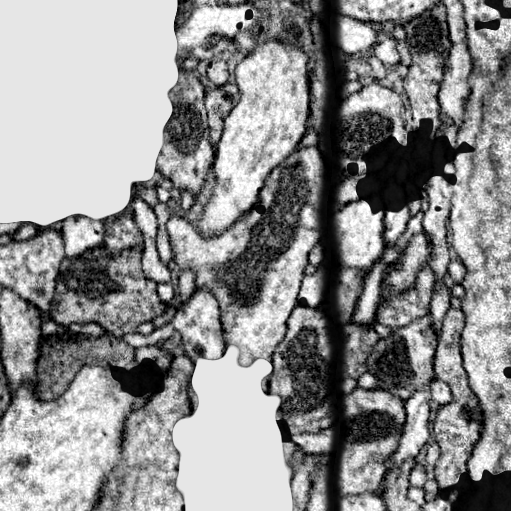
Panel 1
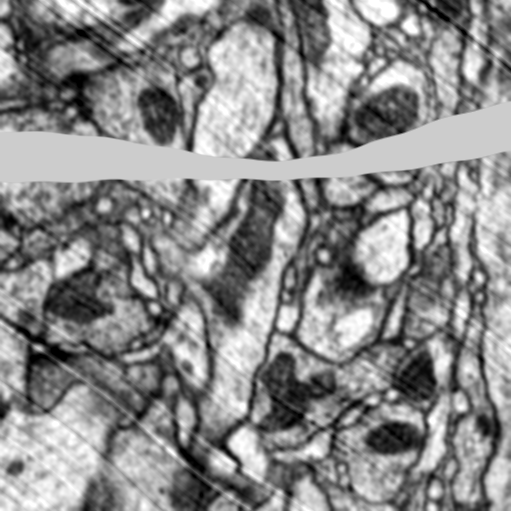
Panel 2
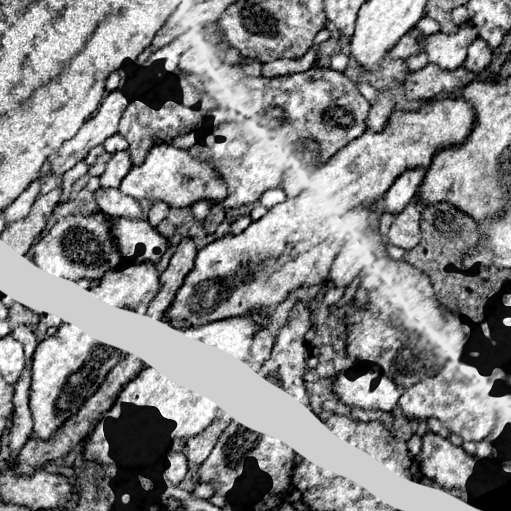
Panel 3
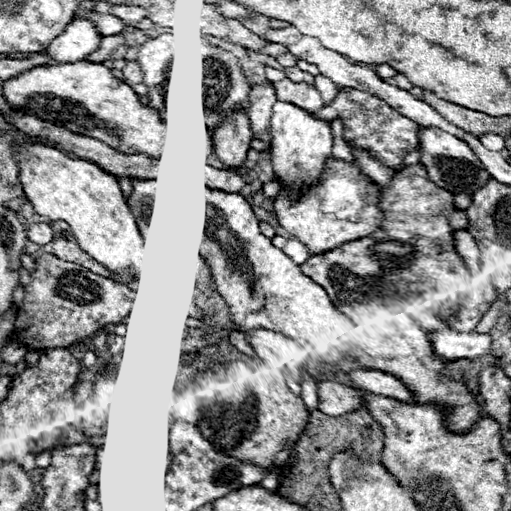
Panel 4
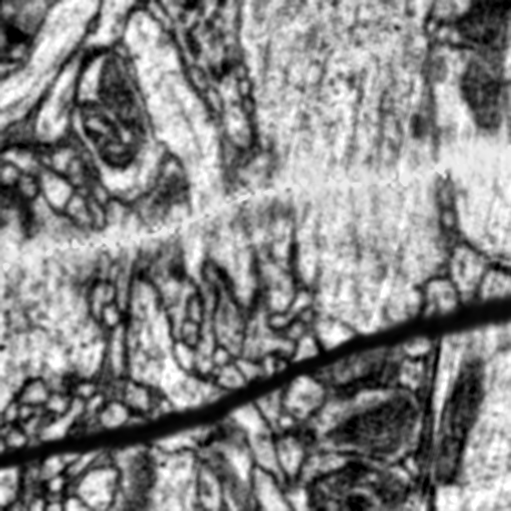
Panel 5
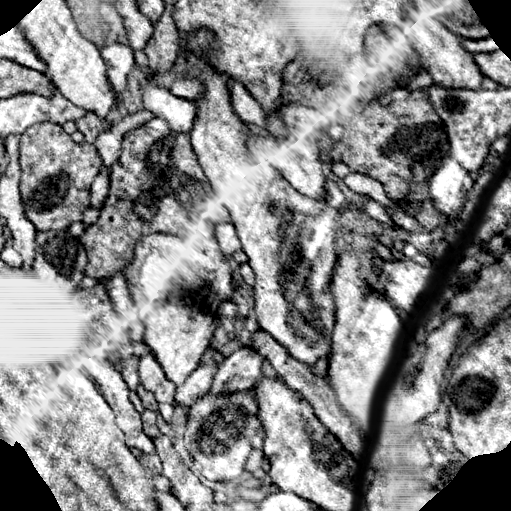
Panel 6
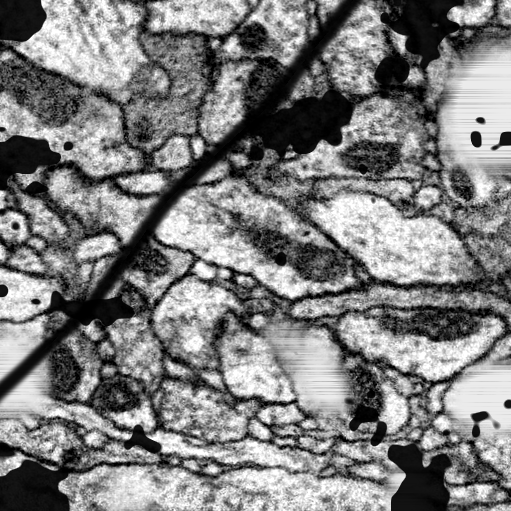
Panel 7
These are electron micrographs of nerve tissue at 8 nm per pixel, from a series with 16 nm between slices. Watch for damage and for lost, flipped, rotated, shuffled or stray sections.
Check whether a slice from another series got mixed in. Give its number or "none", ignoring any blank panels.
5

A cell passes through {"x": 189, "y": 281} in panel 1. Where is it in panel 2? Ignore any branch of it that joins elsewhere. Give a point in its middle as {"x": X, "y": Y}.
{"x": 175, "y": 291}

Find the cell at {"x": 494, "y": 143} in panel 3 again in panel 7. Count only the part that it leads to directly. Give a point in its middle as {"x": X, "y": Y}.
{"x": 23, "y": 120}

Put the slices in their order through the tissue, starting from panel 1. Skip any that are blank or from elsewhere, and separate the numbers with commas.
1, 2, 6, 4, 7, 3

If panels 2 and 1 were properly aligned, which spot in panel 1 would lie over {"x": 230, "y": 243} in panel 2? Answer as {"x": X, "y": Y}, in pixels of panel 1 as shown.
{"x": 251, "y": 231}

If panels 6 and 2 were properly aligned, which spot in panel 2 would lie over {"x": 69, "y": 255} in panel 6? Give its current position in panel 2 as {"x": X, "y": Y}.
{"x": 412, "y": 375}

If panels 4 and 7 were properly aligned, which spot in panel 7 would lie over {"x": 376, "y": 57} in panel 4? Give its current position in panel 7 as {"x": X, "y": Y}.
{"x": 226, "y": 478}

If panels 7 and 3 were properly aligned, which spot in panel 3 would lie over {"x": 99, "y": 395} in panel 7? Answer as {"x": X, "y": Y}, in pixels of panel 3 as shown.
{"x": 218, "y": 34}

